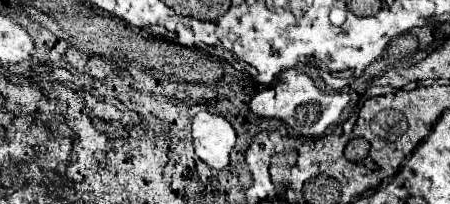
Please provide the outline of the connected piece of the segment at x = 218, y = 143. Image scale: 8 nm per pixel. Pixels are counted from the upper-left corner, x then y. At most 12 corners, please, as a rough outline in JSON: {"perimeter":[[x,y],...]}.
{"perimeter":[[221,115],[193,117],[197,157],[213,169],[229,165],[235,129]]}

